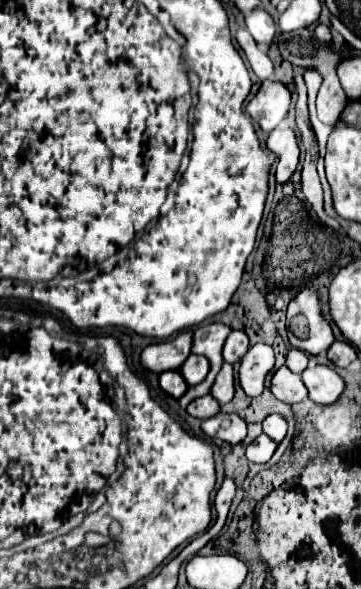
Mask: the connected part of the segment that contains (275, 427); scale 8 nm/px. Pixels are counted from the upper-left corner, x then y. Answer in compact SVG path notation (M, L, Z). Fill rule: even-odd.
M281 414L267 416L265 422L263 422L263 432L267 436L273 436L273 440L281 442L285 438L285 434L287 434L287 422L285 422L285 418Z

